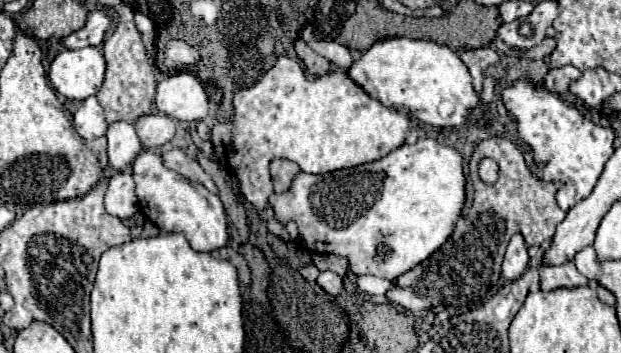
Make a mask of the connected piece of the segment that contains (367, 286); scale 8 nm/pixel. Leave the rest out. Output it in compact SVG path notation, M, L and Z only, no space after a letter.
M365 275L365 277L357 277L357 285L361 291L365 293L371 293L371 295L385 295L389 289L393 289L397 285L397 281L387 281L387 279L379 279L379 277L371 277L371 275Z

